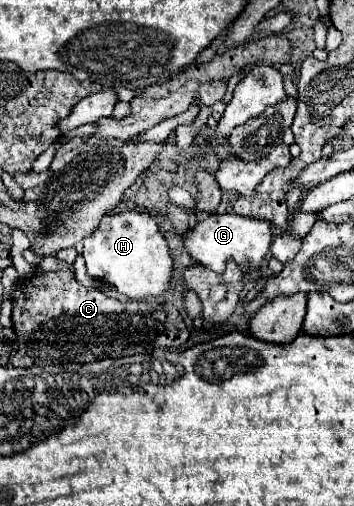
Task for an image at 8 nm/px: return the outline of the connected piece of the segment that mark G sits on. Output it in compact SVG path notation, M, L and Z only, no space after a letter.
M212 213L206 219L198 221L188 233L184 235L184 249L188 255L202 267L212 269L216 273L225 270L226 263L230 257L240 265L250 265L250 275L254 269L262 263L264 255L268 253L272 243L272 225L260 219L244 219L236 213Z

